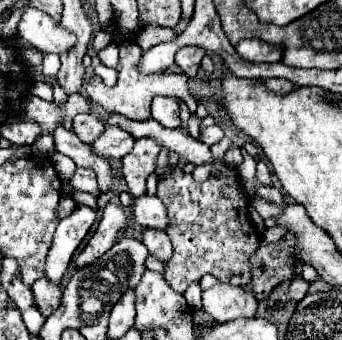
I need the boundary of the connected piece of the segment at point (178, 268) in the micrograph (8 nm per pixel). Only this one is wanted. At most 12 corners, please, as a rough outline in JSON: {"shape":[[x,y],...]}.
{"shape":[[159,177],[177,293],[249,285],[259,235],[239,177]]}

